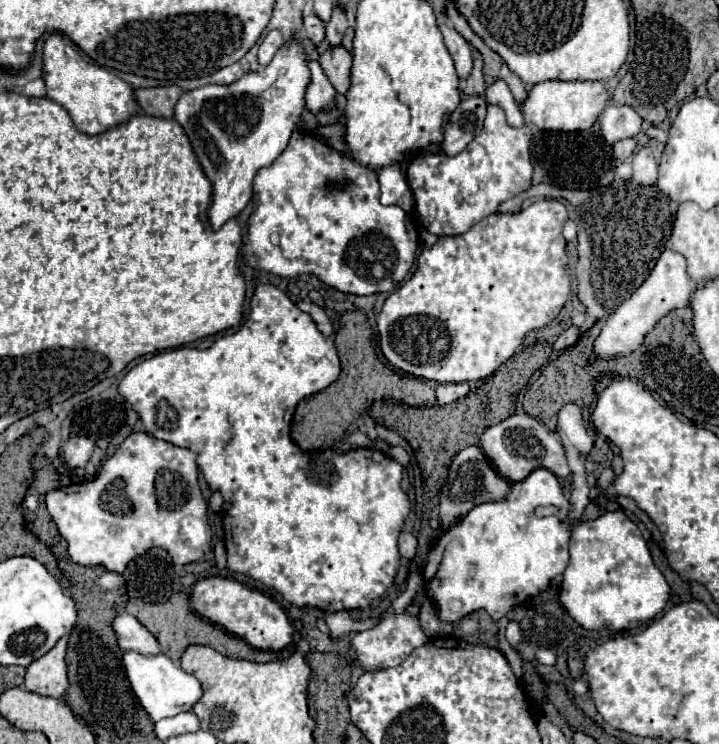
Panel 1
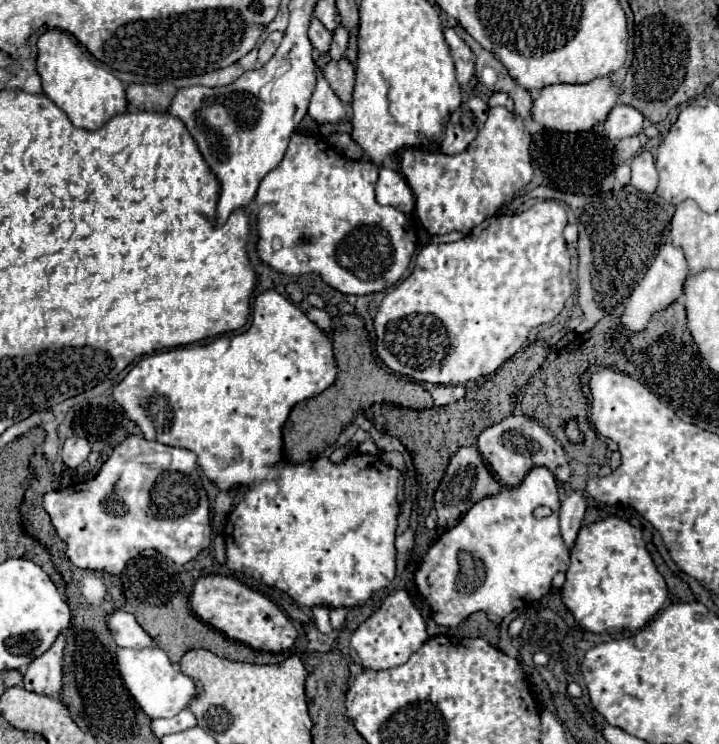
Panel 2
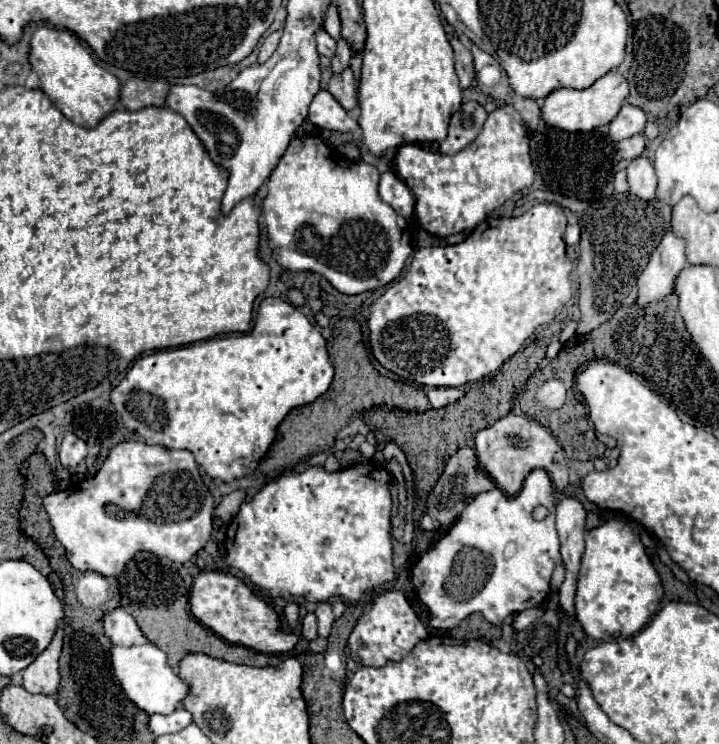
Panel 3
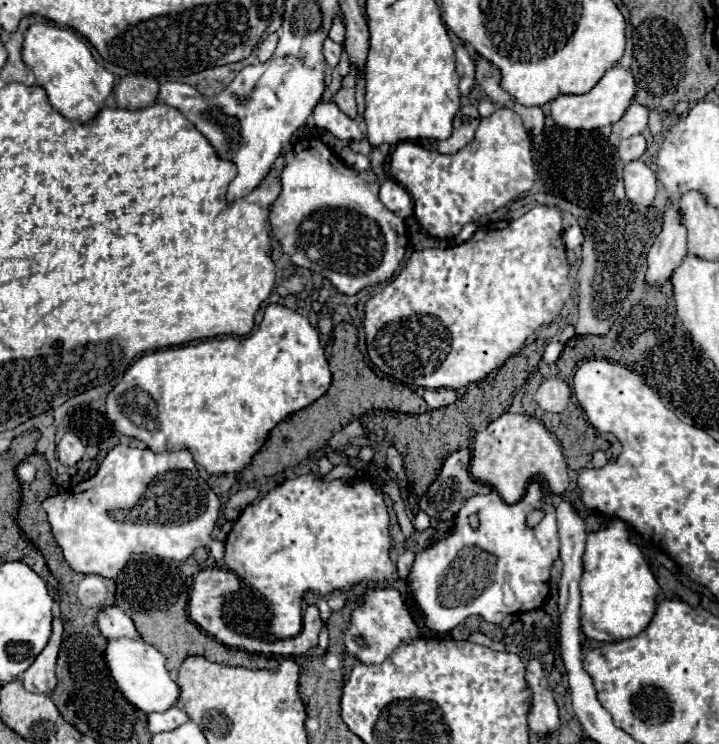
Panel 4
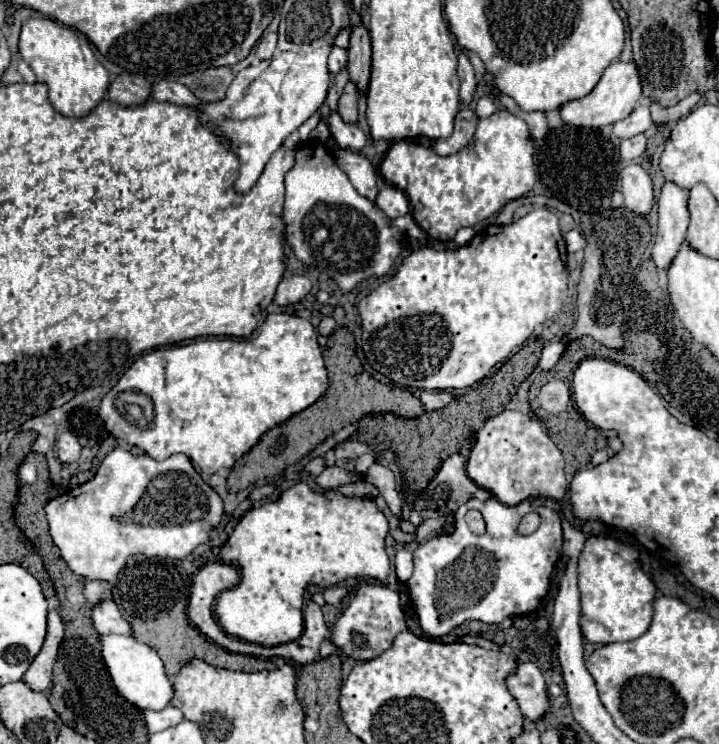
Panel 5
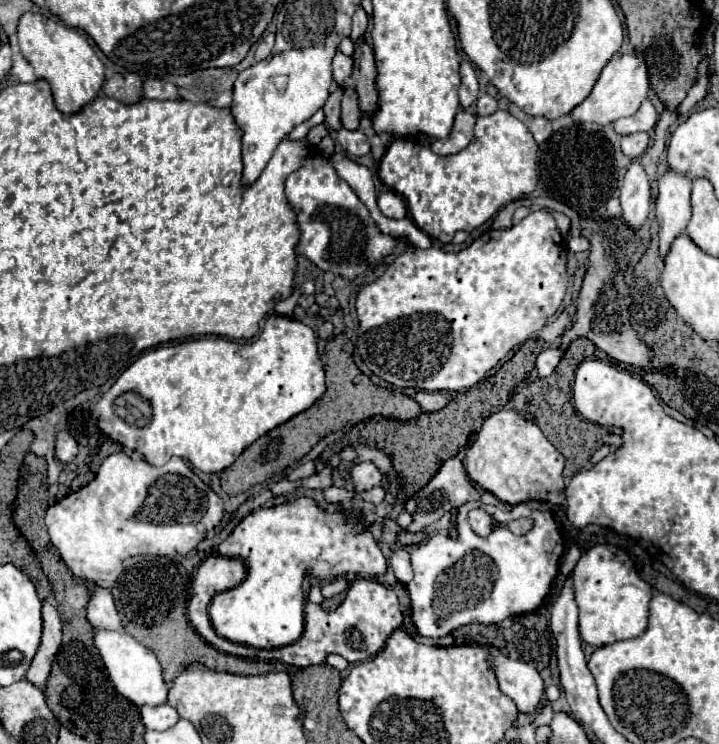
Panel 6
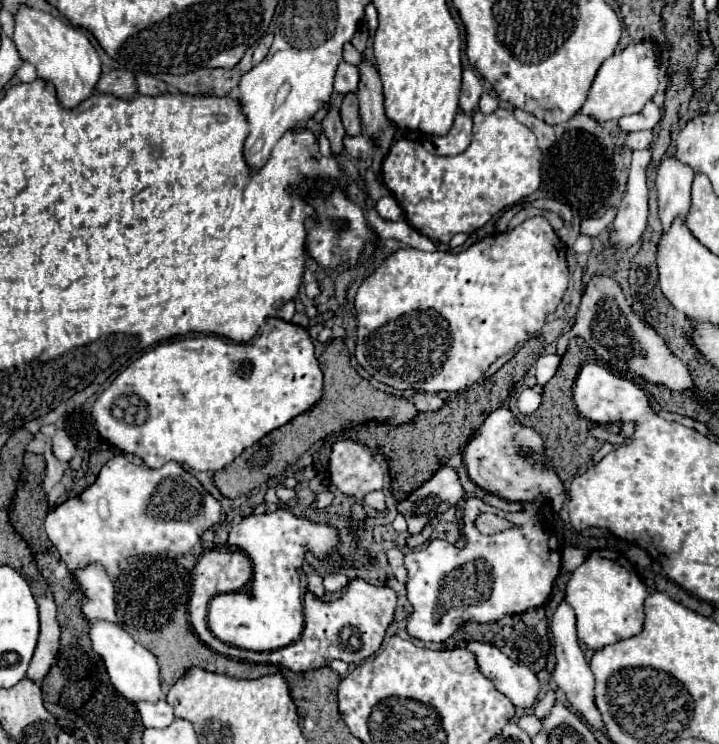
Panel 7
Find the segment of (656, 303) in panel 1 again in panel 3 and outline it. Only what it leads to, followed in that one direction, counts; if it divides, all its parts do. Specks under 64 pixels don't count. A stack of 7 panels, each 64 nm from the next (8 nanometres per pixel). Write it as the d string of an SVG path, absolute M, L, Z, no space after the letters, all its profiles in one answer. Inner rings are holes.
M668 230L652 252L644 272L638 278L638 306L644 308L652 300L662 300L674 290L678 272L688 264L684 254L686 242L676 232Z

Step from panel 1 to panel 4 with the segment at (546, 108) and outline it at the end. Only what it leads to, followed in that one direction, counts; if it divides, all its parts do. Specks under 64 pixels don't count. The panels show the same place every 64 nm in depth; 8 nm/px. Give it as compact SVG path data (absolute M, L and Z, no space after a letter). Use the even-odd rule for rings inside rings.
M612 66L606 70L602 80L590 92L578 96L570 96L570 94L558 96L554 102L550 102L552 118L558 126L570 130L596 130L606 124L618 122L626 114L628 106L634 102L634 96L636 96L636 82L632 78L632 72L622 66Z

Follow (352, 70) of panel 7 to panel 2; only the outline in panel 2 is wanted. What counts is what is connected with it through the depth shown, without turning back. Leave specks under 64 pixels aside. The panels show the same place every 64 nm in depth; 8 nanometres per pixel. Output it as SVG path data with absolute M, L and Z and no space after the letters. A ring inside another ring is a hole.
M312 20L310 22L310 30L308 30L308 36L312 40L312 46L324 54L330 50L330 44L332 44L332 34L328 30L324 30L324 26L318 22L318 20Z

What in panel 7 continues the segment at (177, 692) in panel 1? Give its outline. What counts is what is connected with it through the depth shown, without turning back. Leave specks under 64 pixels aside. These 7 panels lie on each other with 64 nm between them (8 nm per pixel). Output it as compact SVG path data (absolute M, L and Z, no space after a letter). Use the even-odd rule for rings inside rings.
M98 618L90 620L90 640L92 640L92 648L96 650L96 654L106 664L106 672L110 676L112 686L124 698L128 698L130 702L140 702L140 700L156 702L156 700L160 700L162 692L160 692L158 664L156 664L156 658L150 650L136 644L134 638L128 632L124 632L118 624L104 622L104 620L98 620Z

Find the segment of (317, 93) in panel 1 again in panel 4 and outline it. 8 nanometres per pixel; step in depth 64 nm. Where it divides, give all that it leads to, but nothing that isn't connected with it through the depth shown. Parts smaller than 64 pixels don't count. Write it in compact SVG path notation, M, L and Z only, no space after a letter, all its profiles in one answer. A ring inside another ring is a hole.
M320 102L312 112L312 120L316 126L332 132L338 140L360 142L364 138L358 124L352 118L344 116L334 102Z

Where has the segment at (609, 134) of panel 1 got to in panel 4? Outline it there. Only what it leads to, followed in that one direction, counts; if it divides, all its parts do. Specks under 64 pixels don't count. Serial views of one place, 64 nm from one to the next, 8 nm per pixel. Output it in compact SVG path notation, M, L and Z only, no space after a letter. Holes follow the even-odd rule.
M632 104L626 114L612 124L612 132L618 138L630 138L636 134L642 134L648 128L648 108L640 104Z

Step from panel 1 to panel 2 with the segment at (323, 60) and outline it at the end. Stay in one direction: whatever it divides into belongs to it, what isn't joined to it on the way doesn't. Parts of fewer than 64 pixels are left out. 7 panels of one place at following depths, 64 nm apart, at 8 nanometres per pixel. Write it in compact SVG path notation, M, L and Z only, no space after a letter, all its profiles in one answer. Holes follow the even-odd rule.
M348 60L340 62L330 62L324 68L324 78L332 86L334 94L342 102L352 102L352 90L354 90L354 66Z

